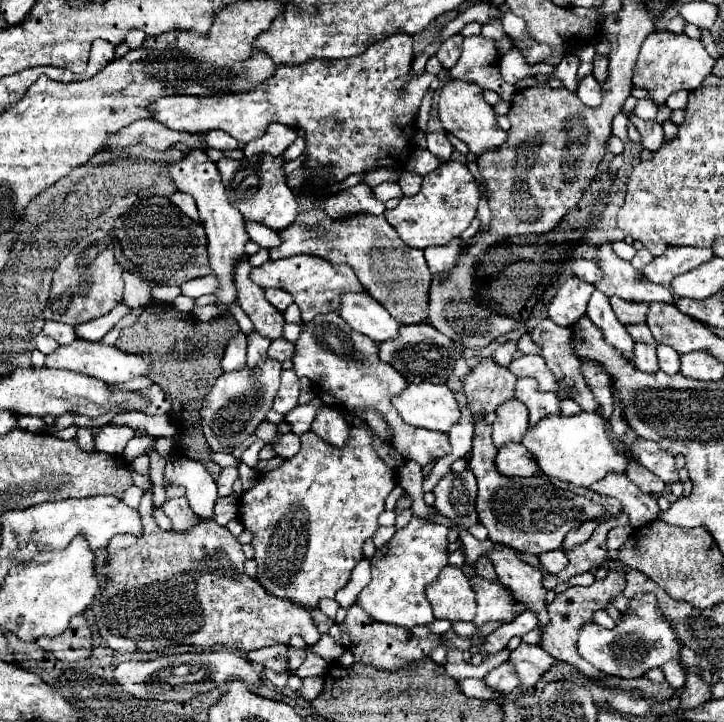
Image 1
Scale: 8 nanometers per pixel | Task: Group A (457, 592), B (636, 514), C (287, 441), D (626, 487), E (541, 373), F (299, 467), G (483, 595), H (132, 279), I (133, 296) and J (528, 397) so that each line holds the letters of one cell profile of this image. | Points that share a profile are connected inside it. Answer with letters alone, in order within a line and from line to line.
A
B D
C
E
F
G
H I
J

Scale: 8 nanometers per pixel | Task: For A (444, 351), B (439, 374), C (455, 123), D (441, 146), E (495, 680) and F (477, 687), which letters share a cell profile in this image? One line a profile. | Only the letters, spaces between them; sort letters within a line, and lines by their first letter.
A B
C
D
E
F

